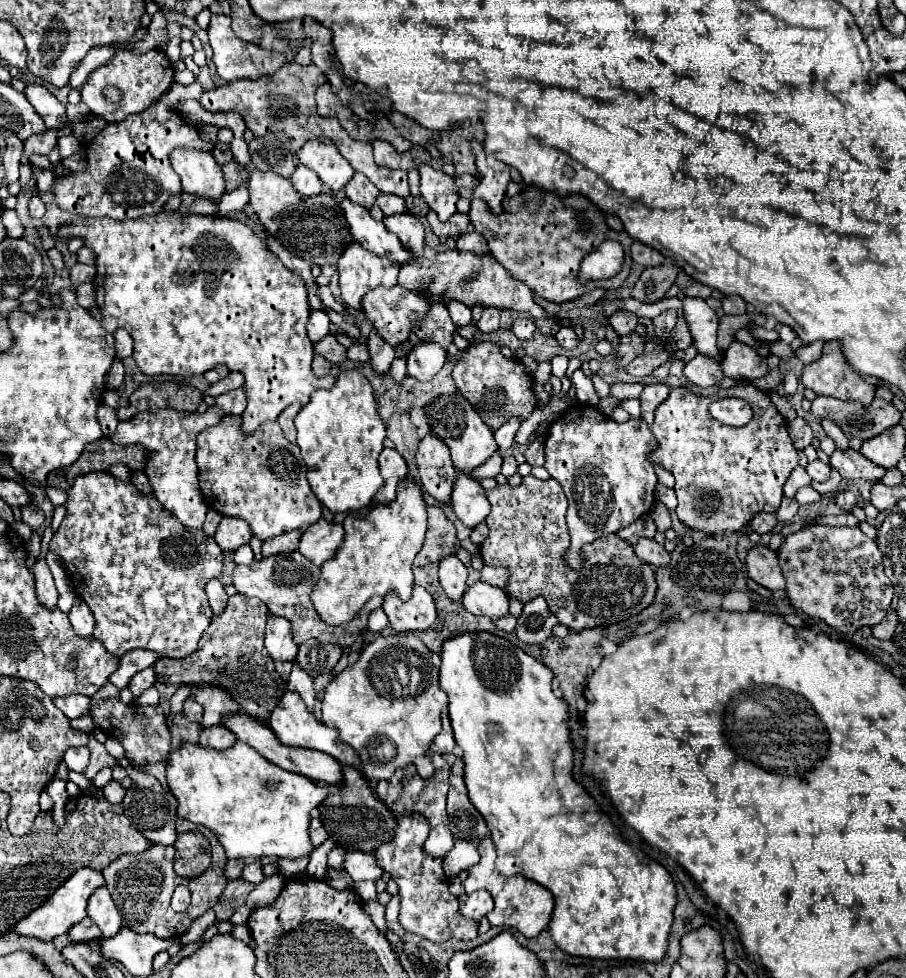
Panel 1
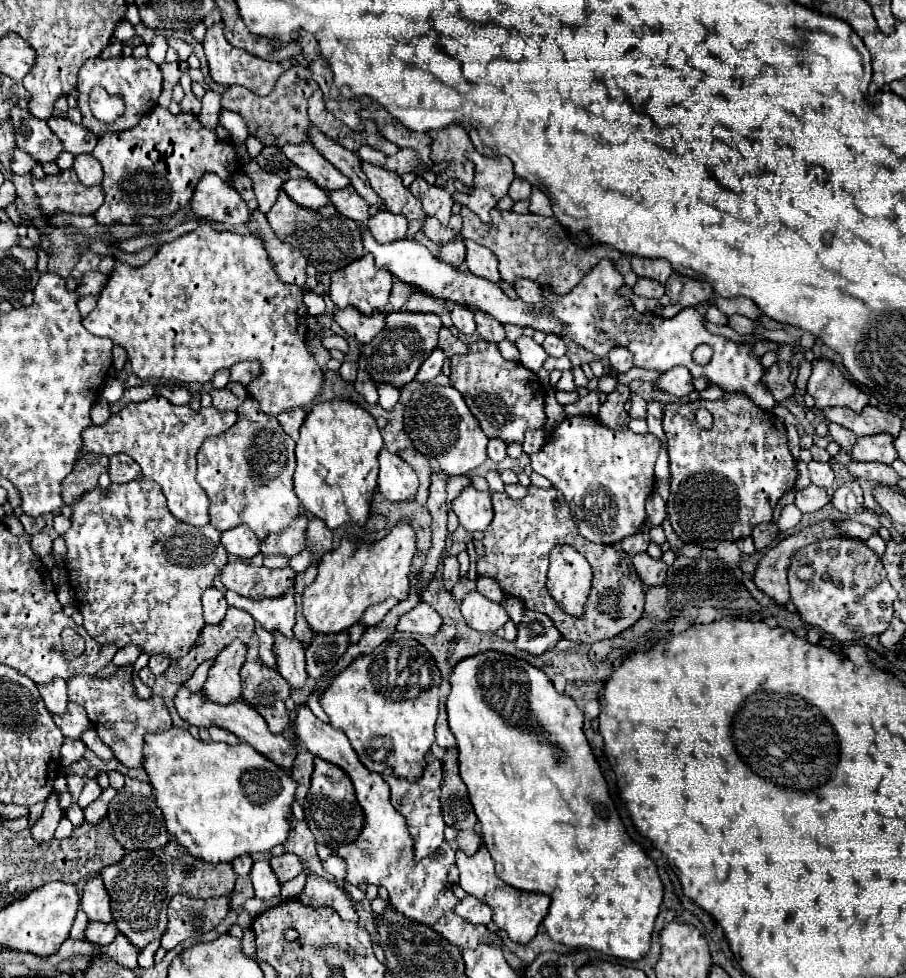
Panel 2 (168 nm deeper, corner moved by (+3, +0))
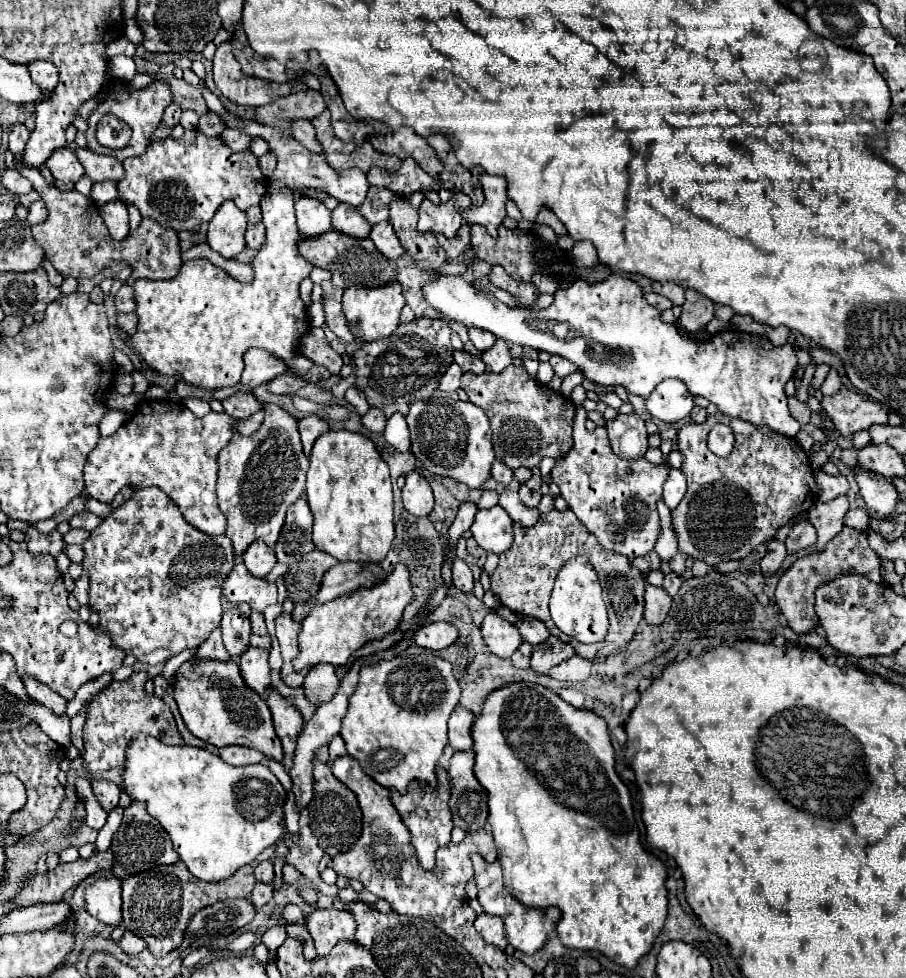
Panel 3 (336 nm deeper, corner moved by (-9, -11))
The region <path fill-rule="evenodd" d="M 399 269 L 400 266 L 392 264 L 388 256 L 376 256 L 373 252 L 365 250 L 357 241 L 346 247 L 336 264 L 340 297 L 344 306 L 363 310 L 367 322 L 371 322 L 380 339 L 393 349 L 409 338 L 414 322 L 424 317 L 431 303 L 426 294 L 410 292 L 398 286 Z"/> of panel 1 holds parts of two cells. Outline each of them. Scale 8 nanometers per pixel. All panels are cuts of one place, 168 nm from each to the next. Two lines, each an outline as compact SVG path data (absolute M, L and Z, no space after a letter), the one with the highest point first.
M357 241L351 243L336 264L344 306L360 310L361 299L367 292L377 287L394 288L398 285L399 269L388 256L376 256Z
M395 285L394 288L377 287L361 299L360 309L363 310L367 322L371 322L372 328L377 332L384 343L393 349L404 343L413 331L413 325L420 317L428 312L431 300L426 294L410 292Z

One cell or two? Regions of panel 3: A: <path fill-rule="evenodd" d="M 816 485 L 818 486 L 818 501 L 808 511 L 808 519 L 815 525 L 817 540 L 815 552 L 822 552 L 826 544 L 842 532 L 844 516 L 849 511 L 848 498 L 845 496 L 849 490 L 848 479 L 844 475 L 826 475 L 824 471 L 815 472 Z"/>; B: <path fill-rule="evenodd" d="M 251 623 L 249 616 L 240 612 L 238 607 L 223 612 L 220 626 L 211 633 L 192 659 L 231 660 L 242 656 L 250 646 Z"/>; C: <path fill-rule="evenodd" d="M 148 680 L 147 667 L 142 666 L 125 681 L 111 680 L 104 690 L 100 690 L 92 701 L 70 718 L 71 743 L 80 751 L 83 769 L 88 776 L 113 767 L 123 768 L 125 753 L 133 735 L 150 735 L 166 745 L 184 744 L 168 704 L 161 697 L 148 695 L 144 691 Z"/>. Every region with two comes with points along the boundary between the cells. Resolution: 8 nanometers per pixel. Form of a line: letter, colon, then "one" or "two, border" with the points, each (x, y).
A: two, border (844, 495), (841, 494), (827, 501), (818, 500)
B: two, border (219, 626), (223, 646), (231, 656)
C: two, border (87, 704), (87, 714), (81, 735), (83, 743), (81, 754)

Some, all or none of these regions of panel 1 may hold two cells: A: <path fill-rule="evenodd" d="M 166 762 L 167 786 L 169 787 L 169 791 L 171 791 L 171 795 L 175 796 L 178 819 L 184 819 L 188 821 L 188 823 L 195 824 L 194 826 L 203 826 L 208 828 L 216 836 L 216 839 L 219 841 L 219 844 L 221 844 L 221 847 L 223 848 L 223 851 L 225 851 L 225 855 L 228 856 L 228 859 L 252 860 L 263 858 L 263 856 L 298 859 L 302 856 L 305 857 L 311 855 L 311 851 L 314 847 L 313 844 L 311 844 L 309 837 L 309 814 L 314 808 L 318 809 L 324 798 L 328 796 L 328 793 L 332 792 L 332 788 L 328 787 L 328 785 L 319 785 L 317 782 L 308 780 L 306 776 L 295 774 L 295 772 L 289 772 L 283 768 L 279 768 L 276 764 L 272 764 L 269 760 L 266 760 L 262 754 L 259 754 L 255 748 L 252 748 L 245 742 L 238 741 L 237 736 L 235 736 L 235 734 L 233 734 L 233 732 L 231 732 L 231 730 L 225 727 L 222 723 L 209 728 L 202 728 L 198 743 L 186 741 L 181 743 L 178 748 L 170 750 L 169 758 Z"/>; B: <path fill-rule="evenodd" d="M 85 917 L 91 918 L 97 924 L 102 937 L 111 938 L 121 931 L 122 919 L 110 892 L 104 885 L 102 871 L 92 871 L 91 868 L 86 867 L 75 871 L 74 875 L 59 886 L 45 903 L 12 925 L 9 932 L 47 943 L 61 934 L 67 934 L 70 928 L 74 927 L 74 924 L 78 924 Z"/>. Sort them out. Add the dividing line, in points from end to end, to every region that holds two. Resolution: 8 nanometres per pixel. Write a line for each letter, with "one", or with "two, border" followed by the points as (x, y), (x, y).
A: two, border (238, 741), (235, 741), (225, 749), (216, 749), (197, 743)
B: two, border (103, 885), (100, 885), (88, 898), (86, 905), (87, 916)

